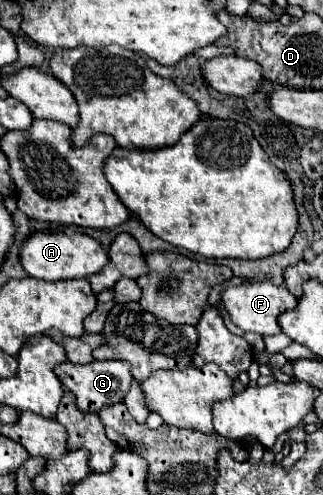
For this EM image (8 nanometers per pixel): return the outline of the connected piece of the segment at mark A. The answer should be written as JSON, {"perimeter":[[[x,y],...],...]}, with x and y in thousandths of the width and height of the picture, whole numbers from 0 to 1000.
{"perimeter":[[[207,461],[189,469],[127,465],[65,497],[65,533],[77,549],[121,566],[170,570],[170,566],[220,566],[220,562],[276,562],[282,554],[307,554],[307,545],[319,545],[331,529],[337,529],[337,513],[313,497],[313,489],[232,461]]]}

